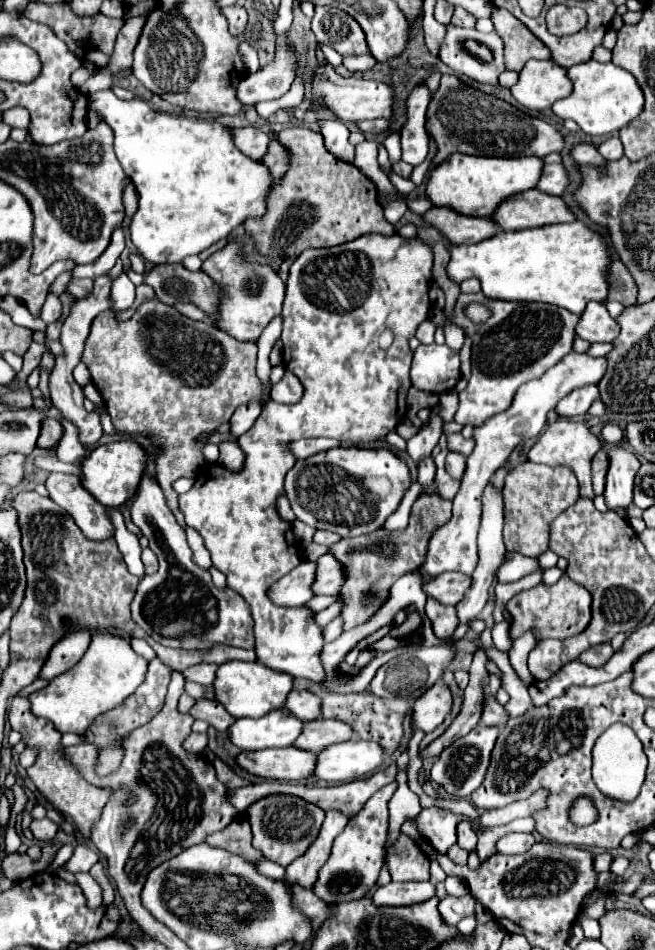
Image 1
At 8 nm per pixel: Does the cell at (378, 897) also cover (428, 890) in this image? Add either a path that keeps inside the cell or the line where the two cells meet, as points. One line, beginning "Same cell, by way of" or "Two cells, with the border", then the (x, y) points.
Same cell, by way of (404, 901)

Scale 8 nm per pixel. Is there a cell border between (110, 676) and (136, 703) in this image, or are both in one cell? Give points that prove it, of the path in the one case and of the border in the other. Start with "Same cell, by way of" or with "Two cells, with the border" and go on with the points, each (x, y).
Two cells, with the border (81, 736), (92, 725), (95, 718), (100, 717), (107, 710), (120, 706), (125, 701), (125, 698), (128, 698), (135, 692), (145, 681), (148, 663)

